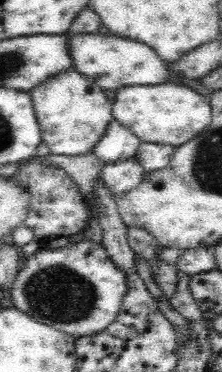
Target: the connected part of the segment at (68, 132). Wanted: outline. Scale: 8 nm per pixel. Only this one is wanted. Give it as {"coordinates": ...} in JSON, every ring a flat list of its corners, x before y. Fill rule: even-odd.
{"coordinates":[[73,67,30,89,28,94,39,122,41,141,54,155,90,153,96,141,107,131,108,121,113,117,113,102,108,100,104,88]]}

